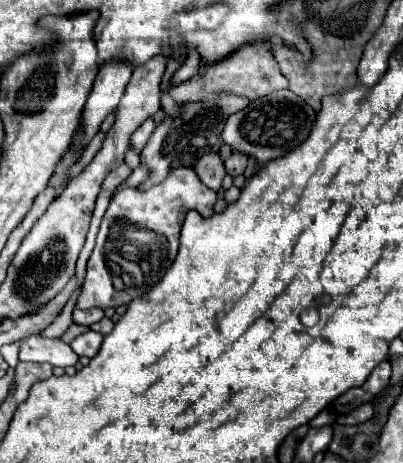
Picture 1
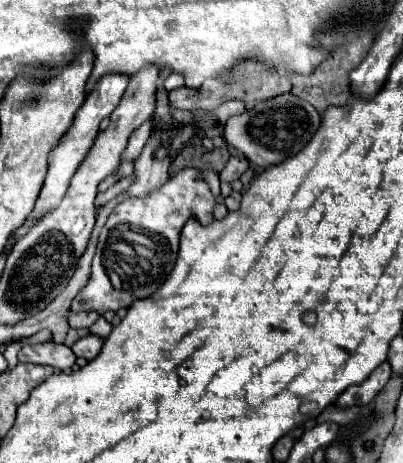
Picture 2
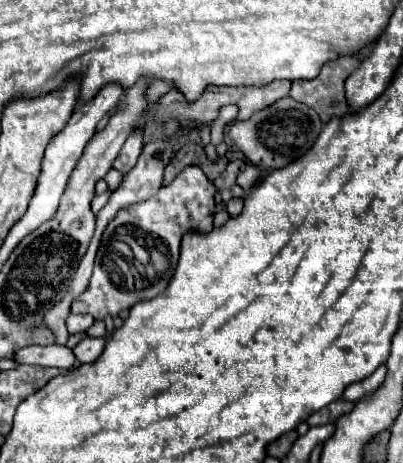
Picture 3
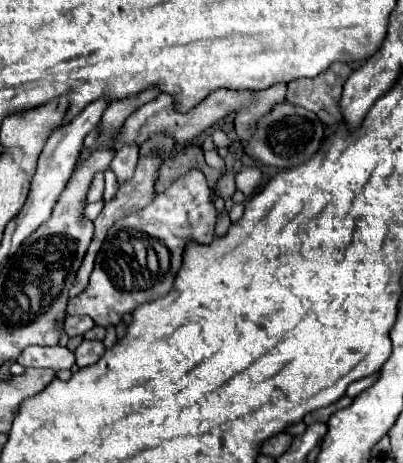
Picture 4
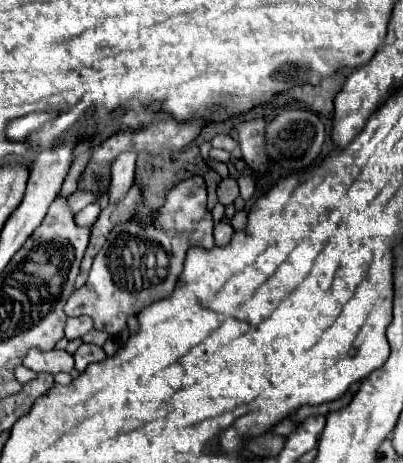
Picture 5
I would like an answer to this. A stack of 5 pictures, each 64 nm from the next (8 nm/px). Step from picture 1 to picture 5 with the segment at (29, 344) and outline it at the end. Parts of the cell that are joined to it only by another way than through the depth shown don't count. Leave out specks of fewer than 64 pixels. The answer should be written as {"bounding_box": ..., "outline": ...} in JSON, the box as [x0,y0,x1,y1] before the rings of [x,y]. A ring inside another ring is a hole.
{"bounding_box":[22,348,74,372],"outline":[[[32,348],[22,364],[34,372],[70,372],[74,368],[74,358],[66,350],[38,350]]]}

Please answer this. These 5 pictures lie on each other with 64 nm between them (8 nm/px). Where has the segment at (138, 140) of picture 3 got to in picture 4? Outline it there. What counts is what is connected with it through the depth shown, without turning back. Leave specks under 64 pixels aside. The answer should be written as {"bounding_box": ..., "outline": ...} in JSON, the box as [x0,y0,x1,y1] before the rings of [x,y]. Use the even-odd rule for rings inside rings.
{"bounding_box":[110,144,140,182],"outline":[[[124,144],[116,152],[110,168],[116,172],[118,182],[124,182],[132,176],[134,168],[136,168],[136,162],[138,162],[138,150],[140,150],[140,146],[136,146],[136,144]]]}

